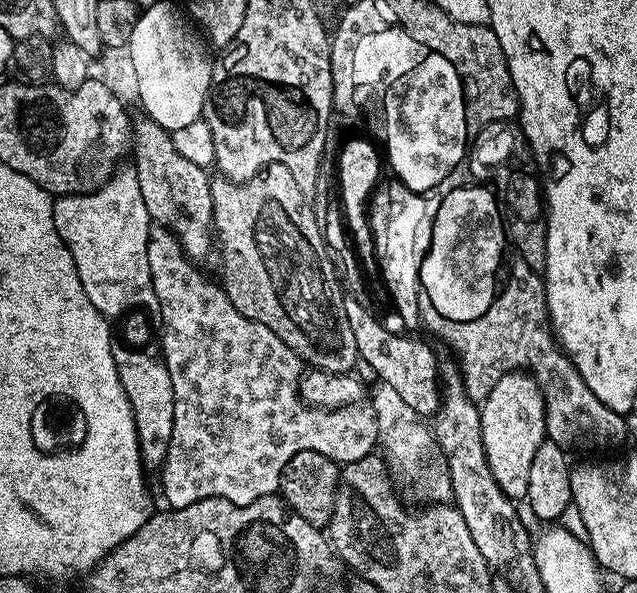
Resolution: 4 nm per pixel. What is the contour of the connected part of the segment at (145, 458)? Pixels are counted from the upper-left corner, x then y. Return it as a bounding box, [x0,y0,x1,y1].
[117,352,171,469]

